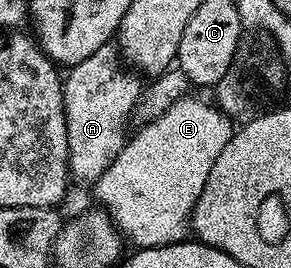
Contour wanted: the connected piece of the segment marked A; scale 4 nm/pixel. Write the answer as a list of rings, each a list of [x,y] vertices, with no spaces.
[[[114,44],[103,45],[89,59],[70,66],[63,77],[63,115],[67,120],[67,167],[72,178],[84,181],[87,187],[94,186],[106,168],[117,158],[117,155],[129,140],[127,127],[132,124],[131,113],[142,95],[144,82],[134,72],[123,73],[121,54]]]

